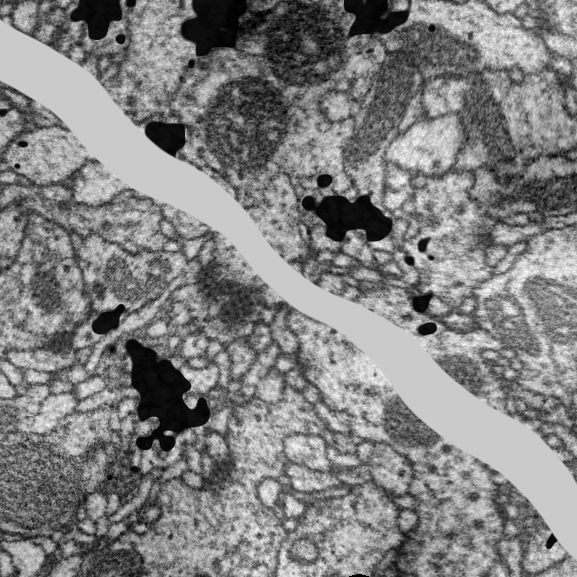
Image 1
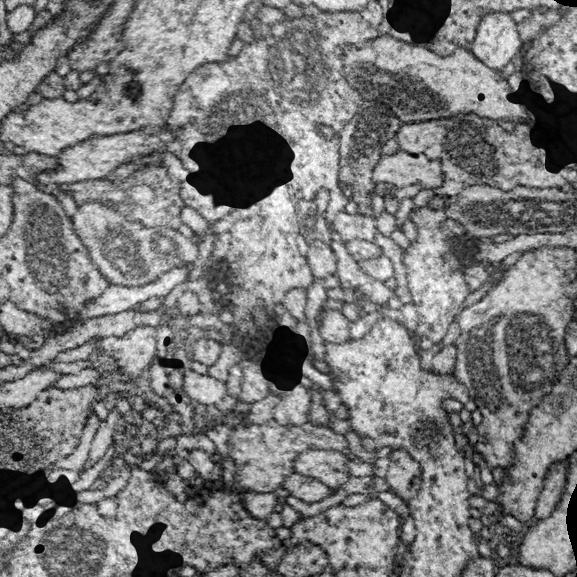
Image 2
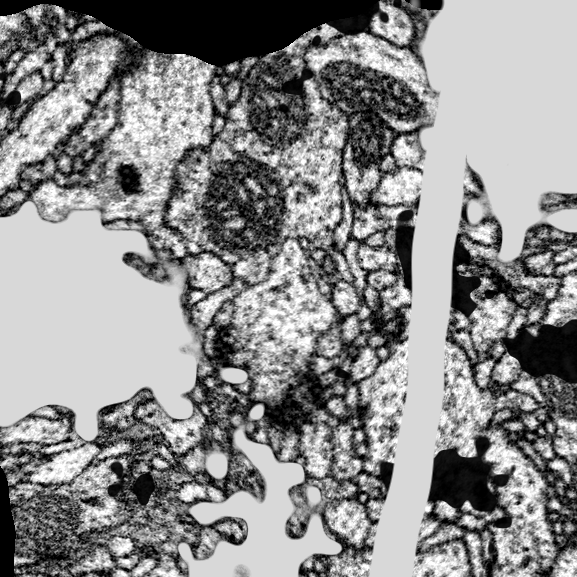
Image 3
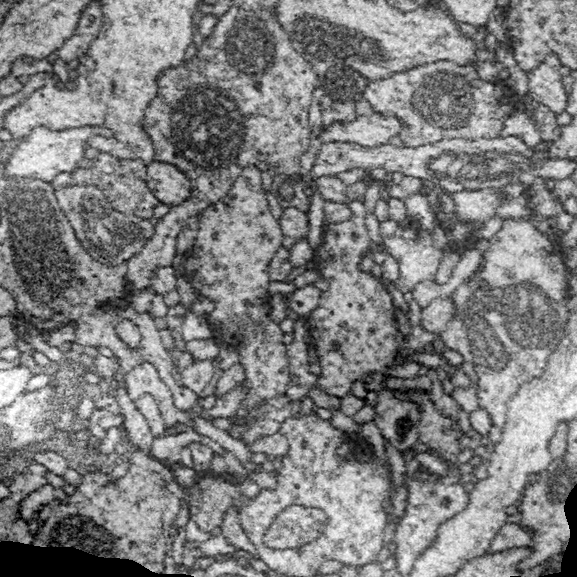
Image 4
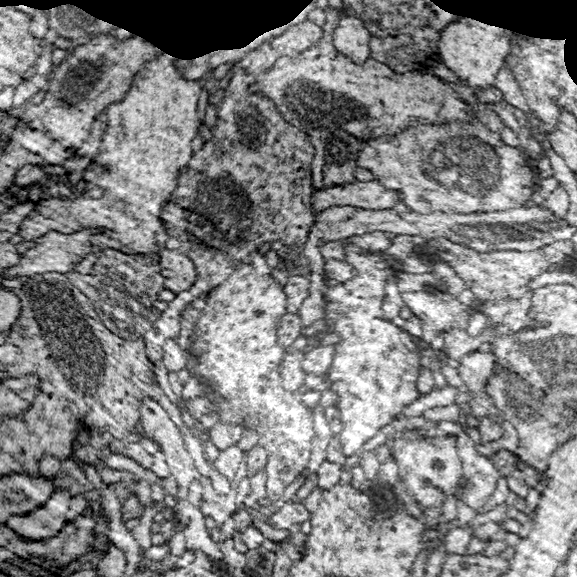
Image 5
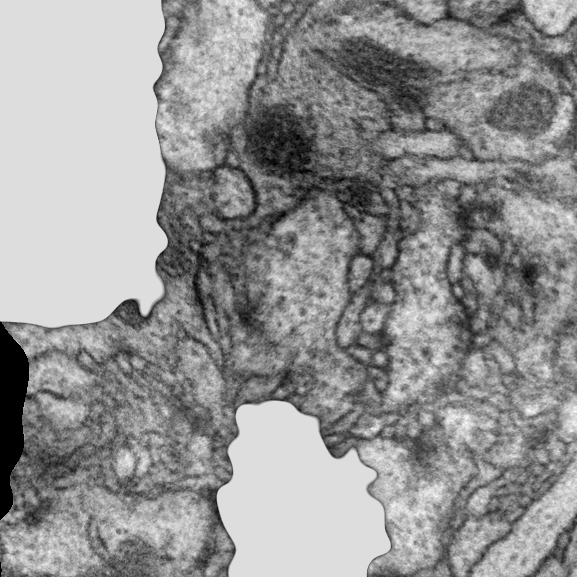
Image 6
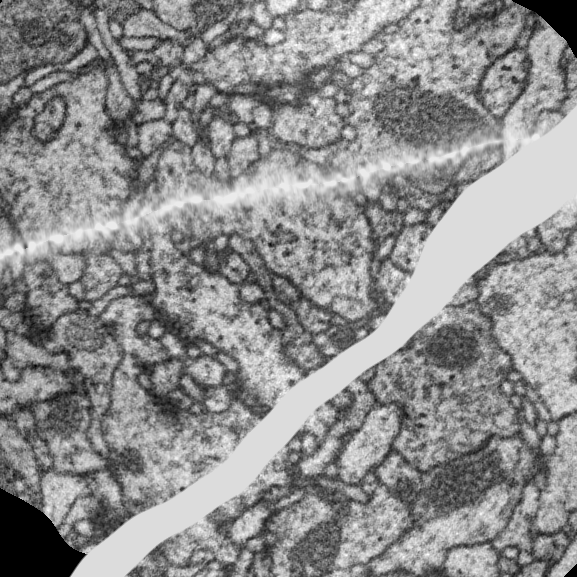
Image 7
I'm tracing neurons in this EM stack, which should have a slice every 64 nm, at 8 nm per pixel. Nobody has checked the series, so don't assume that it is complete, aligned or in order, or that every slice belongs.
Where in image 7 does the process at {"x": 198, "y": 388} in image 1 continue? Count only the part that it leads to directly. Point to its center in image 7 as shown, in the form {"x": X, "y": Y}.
{"x": 219, "y": 133}

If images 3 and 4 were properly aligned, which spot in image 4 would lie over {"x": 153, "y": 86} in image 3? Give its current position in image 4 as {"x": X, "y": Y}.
{"x": 134, "y": 3}

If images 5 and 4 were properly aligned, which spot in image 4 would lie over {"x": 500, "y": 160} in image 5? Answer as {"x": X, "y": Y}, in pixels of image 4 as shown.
{"x": 475, "y": 92}

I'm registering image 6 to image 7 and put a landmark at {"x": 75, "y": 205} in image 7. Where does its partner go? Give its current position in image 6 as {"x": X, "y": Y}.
{"x": 406, "y": 470}

